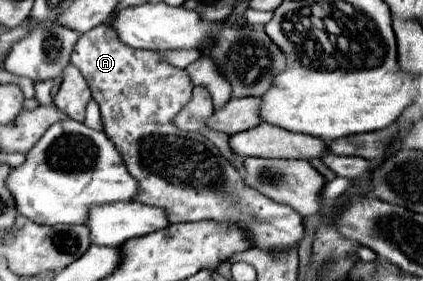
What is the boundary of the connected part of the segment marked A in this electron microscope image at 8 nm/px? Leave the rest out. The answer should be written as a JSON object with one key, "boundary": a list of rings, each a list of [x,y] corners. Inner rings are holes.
{"boundary":[[[99,24],[79,38],[79,42],[75,44],[75,52],[71,54],[71,64],[77,66],[83,78],[89,82],[93,98],[101,106],[101,122],[105,134],[121,152],[131,176],[139,180],[141,192],[137,196],[137,202],[165,208],[171,224],[197,222],[207,218],[219,222],[239,222],[239,226],[245,228],[247,238],[253,240],[257,248],[289,248],[301,242],[303,222],[291,206],[273,202],[255,188],[247,186],[241,174],[229,164],[229,160],[221,156],[217,146],[211,144],[203,134],[183,132],[171,124],[173,116],[185,106],[185,102],[193,98],[193,82],[183,68],[167,64],[153,50],[137,50],[123,44],[109,24]]]}

